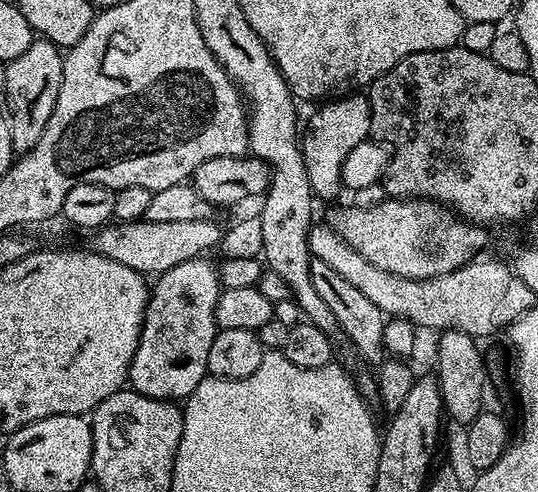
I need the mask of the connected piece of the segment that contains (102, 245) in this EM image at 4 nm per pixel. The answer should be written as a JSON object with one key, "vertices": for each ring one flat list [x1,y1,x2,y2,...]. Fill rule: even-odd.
{"vertices":[[146,218,134,222,112,222,104,224,94,233,90,247,105,258,113,258,113,262,121,262,121,266,129,266,129,270,137,270,144,274,162,274,183,262,200,259,207,251,218,249,223,238,224,229,215,225,214,219,194,220,193,222,149,222]]}

